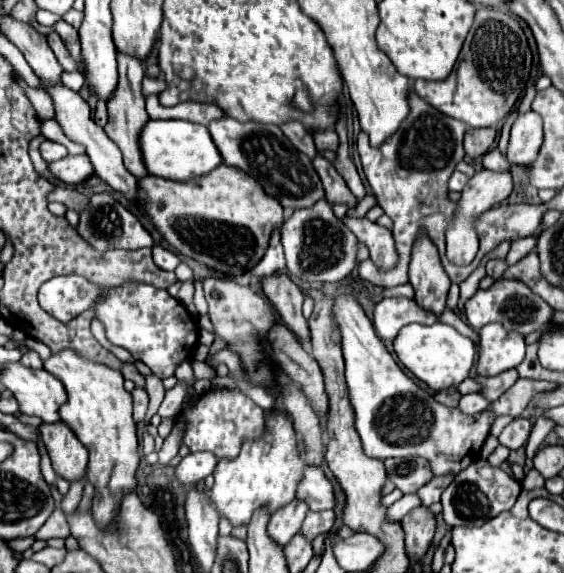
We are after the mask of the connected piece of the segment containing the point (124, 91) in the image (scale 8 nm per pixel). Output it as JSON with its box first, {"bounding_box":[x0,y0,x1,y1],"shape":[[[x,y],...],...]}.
{"bounding_box":[105,53,149,179],"shape":[[[117,53],[117,61],[119,61],[119,83],[117,83],[117,89],[113,91],[113,97],[109,97],[109,101],[107,101],[109,121],[105,125],[105,133],[121,149],[125,167],[135,177],[141,179],[147,175],[147,169],[143,165],[143,157],[139,151],[139,133],[141,133],[143,125],[149,121],[149,115],[145,111],[145,99],[142,95],[142,80],[145,77],[145,69],[141,61],[133,61],[133,57],[125,57],[125,53]]]}

